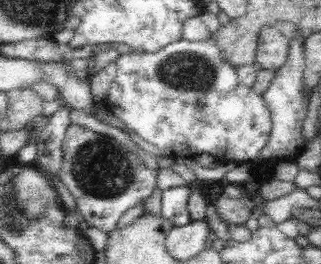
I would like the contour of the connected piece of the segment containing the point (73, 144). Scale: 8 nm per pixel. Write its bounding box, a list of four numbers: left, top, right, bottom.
[60,123,157,233]

